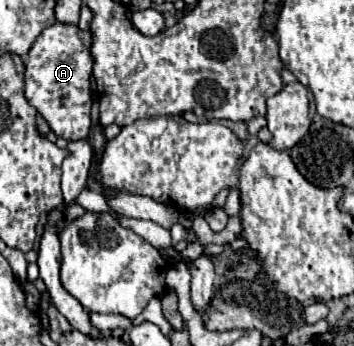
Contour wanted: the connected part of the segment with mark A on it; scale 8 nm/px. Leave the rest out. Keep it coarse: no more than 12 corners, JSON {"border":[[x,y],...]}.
{"border":[[55,23],[25,57],[25,97],[67,141],[91,129],[91,31]]}

